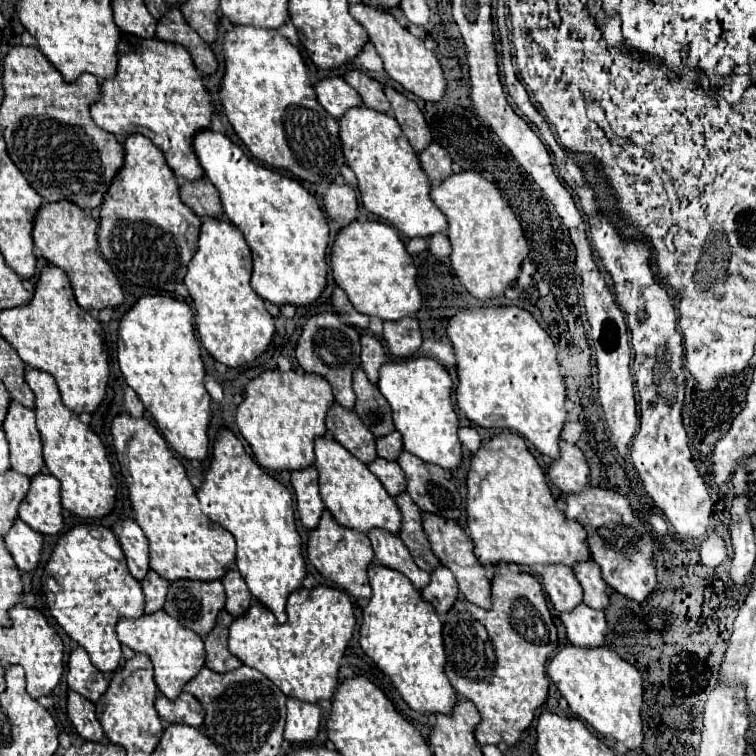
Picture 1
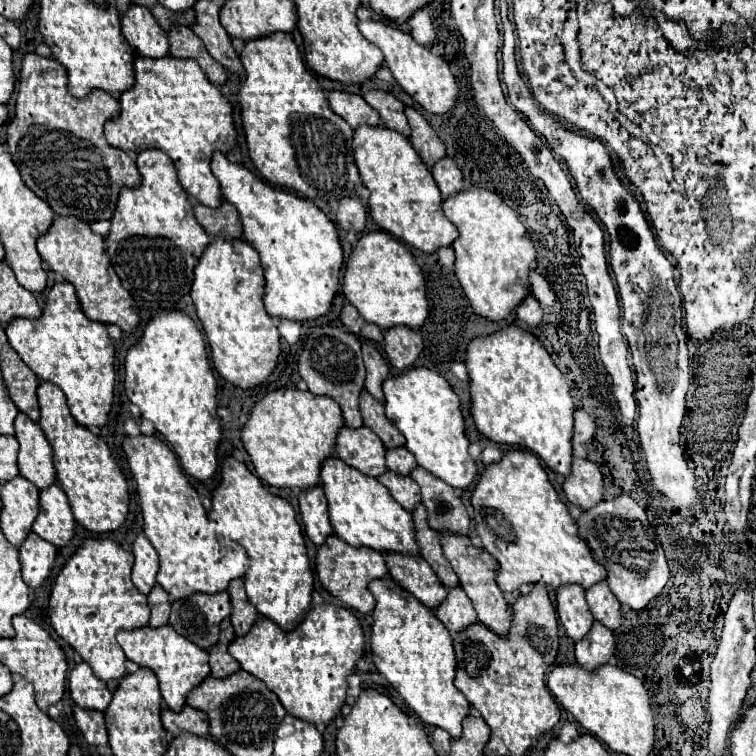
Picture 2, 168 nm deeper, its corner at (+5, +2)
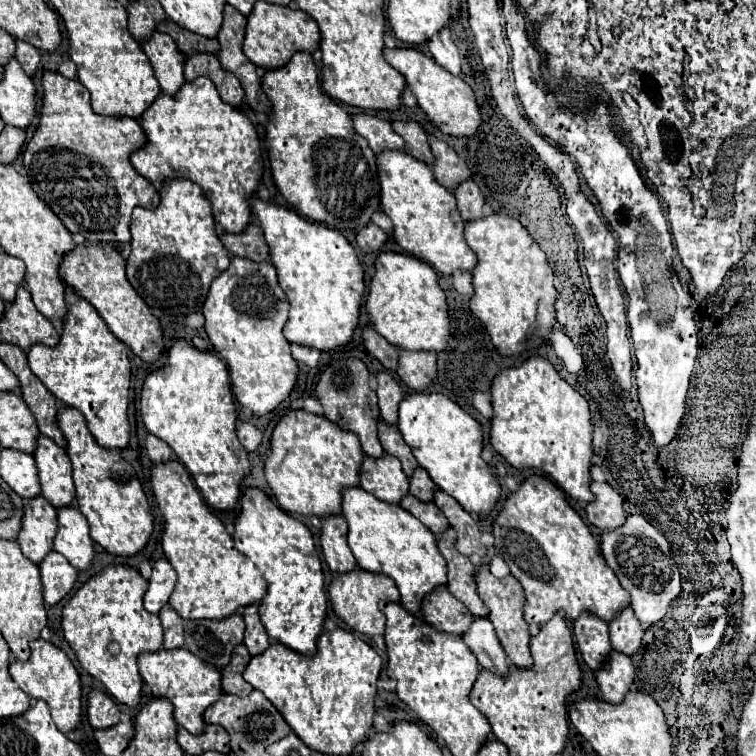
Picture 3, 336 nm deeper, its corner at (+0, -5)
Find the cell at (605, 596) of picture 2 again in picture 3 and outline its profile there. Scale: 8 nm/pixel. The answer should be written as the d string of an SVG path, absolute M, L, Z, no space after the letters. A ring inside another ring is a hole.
M623 607L609 621L609 635L611 635L613 649L617 649L617 651L621 651L625 655L633 655L641 645L643 627L637 621L637 617L633 615L633 611L629 607Z

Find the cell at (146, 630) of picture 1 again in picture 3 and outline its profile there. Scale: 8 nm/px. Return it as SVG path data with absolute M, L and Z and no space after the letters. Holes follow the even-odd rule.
M159 649L153 653L143 653L137 659L139 673L145 683L151 685L153 695L167 697L175 707L175 721L187 731L201 731L205 725L203 711L217 701L221 695L221 673L217 667L197 659L189 649Z

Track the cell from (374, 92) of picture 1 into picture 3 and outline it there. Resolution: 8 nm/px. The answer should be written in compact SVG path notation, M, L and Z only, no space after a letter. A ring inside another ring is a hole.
M393 121L391 127L395 133L399 133L405 139L405 151L409 155L413 155L415 159L419 159L427 165L433 163L433 153L429 149L427 135L417 121Z

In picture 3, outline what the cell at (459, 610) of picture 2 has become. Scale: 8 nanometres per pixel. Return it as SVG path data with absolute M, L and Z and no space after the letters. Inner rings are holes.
M473 617L469 629L461 635L461 641L471 649L481 667L499 675L507 675L507 655L487 617Z

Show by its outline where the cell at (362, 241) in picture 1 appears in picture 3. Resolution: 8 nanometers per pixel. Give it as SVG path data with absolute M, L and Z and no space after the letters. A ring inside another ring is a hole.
M381 251L377 255L375 275L369 281L369 293L367 293L365 307L367 307L371 325L395 347L403 347L409 351L435 351L435 353L447 347L451 329L449 329L445 293L437 283L435 271L413 255L403 255L403 253L393 253L393 251Z

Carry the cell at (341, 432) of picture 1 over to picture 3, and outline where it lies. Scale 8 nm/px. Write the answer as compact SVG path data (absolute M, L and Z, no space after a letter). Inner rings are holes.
M365 455L363 457L363 463L361 463L361 471L359 471L359 481L361 481L361 487L369 493L373 493L377 499L381 501L387 501L387 503L399 503L401 497L405 497L409 493L409 479L407 475L403 473L401 469L401 463L393 457L393 455L381 455L381 457L371 457L371 455Z

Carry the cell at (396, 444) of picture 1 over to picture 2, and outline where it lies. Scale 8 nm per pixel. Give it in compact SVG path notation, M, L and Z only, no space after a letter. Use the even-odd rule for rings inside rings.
M406 448L388 450L386 464L388 464L388 470L394 472L394 474L398 474L398 476L410 476L410 472L418 466L416 460L414 460L414 456Z

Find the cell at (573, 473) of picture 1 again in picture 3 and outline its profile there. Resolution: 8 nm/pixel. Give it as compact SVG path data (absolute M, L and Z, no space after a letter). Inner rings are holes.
M591 481L589 487L591 487L591 493L595 495L595 499L591 503L587 503L587 507L585 507L587 519L603 531L619 527L625 521L623 497L609 483Z

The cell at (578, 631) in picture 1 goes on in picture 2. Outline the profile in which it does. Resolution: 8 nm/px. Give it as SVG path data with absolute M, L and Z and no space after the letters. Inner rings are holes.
M594 622L590 634L576 642L576 660L578 664L588 668L588 672L594 672L596 668L608 664L608 660L614 656L614 636L608 628Z

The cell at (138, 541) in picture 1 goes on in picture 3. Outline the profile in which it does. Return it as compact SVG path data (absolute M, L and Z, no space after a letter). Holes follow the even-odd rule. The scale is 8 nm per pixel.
M157 559L153 563L153 573L149 579L149 589L145 593L145 609L151 613L159 613L159 609L169 601L169 595L175 587L177 573L173 571L167 559Z

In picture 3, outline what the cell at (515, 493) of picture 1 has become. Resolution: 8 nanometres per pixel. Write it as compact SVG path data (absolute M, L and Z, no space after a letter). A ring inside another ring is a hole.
M529 475L517 491L509 493L507 499L503 499L501 509L497 511L497 517L493 519L493 537L495 547L505 559L505 563L511 569L511 575L521 583L525 591L525 621L543 625L551 619L553 613L563 611L567 617L575 619L581 611L591 611L599 615L603 621L613 619L613 615L619 611L619 607L629 605L629 593L619 585L619 579L615 573L607 567L603 555L599 553L599 543L591 535L589 527L583 523L579 513L571 509L571 505L565 499L565 493L551 483L545 475Z

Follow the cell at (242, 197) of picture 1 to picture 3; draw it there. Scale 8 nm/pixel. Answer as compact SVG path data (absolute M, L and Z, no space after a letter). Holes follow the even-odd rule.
M257 195L249 197L249 205L251 205L251 213L259 221L259 227L269 245L269 257L271 257L273 267L277 269L279 285L285 291L287 301L291 305L289 319L283 327L283 335L287 337L287 341L315 347L319 351L329 351L329 349L349 343L353 329L357 325L359 303L361 303L361 297L365 291L363 267L361 267L351 243L337 229L329 229L321 223L309 221L309 219L301 217L297 211L277 205L273 201L263 201Z

